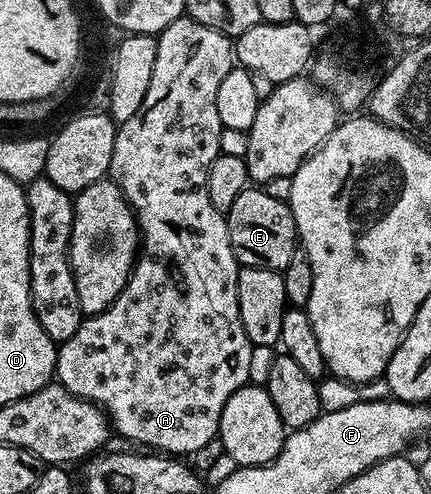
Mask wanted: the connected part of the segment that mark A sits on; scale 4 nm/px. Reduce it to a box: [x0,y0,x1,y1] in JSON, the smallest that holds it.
[55,18,253,458]

